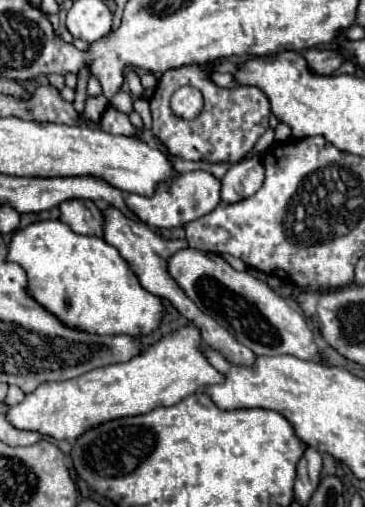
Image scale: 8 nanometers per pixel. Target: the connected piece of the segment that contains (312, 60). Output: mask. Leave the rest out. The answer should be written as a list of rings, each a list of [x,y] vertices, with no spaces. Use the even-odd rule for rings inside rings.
[[[311,48],[303,56],[307,60],[309,70],[319,74],[319,76],[329,76],[333,70],[337,70],[343,64],[341,54],[335,52],[335,50],[317,50],[317,48]]]

